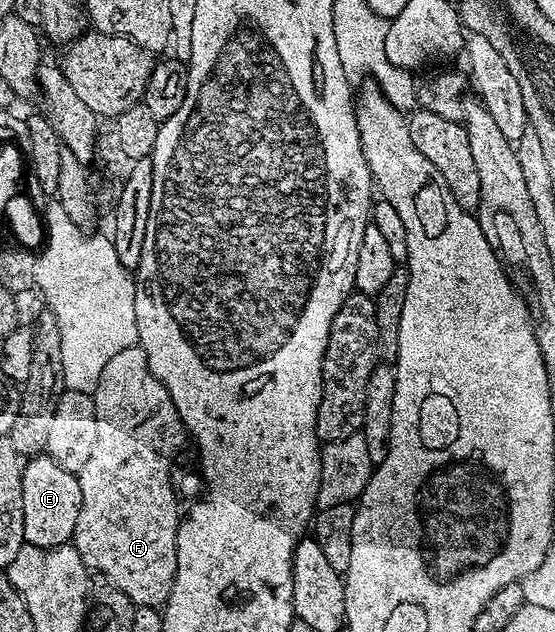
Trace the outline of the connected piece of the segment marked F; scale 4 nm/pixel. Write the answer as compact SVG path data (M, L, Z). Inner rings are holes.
M137 346L128 350L120 350L120 354L112 357L112 362L104 366L100 374L100 382L92 393L94 405L96 406L96 447L84 465L84 470L77 473L80 482L80 494L82 505L80 506L80 518L76 518L76 530L74 531L74 549L80 554L80 558L86 563L91 573L106 576L106 584L111 588L118 588L126 595L135 606L139 608L161 609L165 605L168 594L172 594L172 582L176 578L176 534L178 533L178 521L180 519L180 508L178 512L178 500L174 497L175 481L170 478L170 464L173 462L176 450L181 449L188 440L186 427L182 425L180 414L168 394L168 390L148 370L148 358L144 350Z

